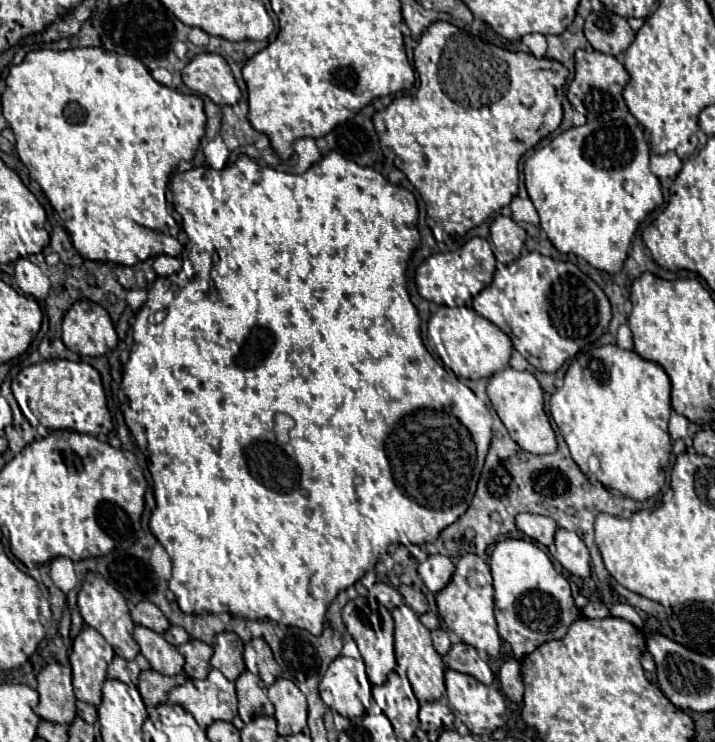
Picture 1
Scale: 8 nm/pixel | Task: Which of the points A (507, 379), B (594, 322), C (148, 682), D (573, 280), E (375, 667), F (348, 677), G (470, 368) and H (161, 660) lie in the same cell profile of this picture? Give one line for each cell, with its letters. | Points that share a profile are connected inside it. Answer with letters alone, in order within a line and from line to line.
A
B D
C
E
F
G
H

